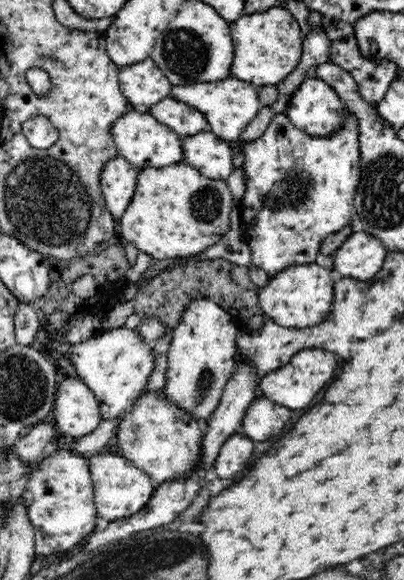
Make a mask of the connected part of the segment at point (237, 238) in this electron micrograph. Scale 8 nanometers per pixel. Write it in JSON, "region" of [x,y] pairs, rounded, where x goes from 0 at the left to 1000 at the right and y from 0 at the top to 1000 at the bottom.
{"region":[[[592,357],[574,362],[567,390],[564,402],[557,403],[557,409],[545,417],[512,428],[493,440],[480,440],[465,452],[554,447],[614,464],[626,460],[621,429],[614,428],[597,407]]]}

